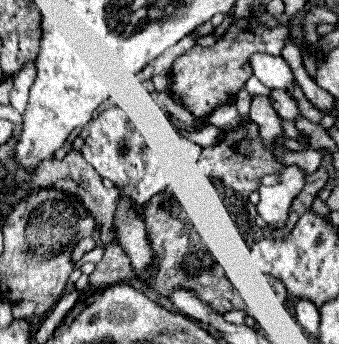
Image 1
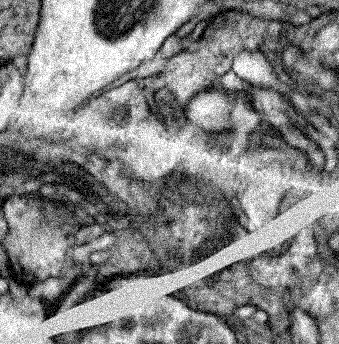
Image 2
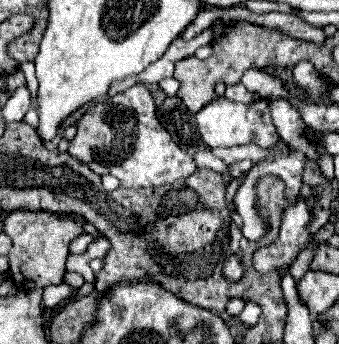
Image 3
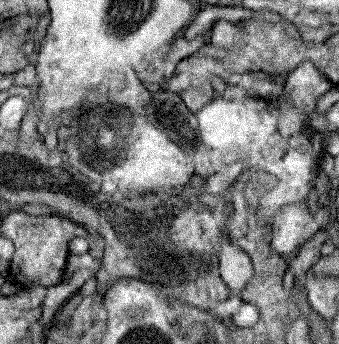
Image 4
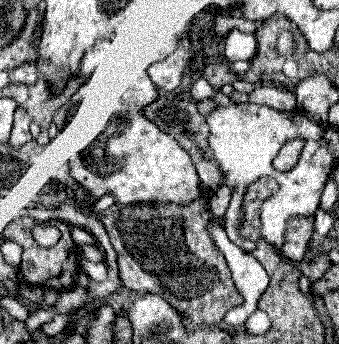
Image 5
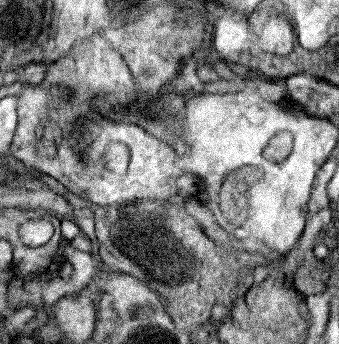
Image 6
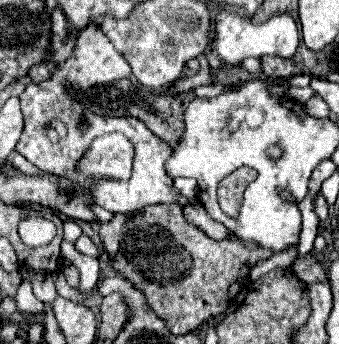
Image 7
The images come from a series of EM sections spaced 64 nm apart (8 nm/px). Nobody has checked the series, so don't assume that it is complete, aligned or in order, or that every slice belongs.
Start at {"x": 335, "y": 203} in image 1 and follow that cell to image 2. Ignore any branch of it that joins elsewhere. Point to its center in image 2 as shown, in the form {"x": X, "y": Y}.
{"x": 273, "y": 110}

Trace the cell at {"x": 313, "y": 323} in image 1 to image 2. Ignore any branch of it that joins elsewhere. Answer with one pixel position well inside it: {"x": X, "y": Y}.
{"x": 305, "y": 332}

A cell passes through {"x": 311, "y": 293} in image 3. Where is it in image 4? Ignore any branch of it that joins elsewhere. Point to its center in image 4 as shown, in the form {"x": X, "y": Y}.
{"x": 326, "y": 295}

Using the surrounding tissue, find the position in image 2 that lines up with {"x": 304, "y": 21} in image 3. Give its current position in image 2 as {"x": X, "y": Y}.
{"x": 292, "y": 4}

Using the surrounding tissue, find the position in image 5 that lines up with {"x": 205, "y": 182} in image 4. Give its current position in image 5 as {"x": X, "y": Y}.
{"x": 215, "y": 194}

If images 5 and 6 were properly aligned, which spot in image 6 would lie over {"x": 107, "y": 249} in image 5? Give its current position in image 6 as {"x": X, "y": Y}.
{"x": 92, "y": 240}

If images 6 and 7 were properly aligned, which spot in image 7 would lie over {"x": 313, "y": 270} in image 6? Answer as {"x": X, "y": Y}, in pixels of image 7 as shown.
{"x": 314, "y": 261}

